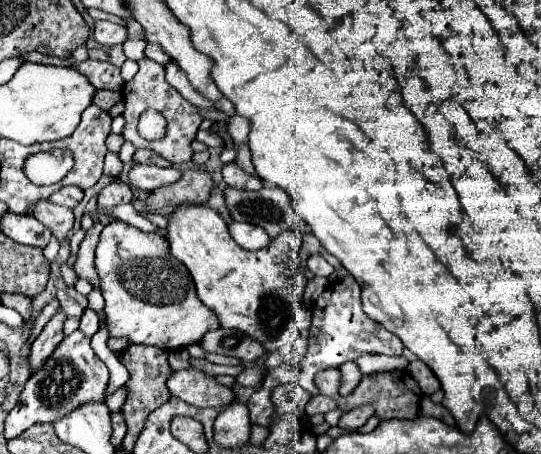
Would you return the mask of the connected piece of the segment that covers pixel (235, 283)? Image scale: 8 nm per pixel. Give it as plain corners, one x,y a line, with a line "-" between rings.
184,204
184,206
176,206
174,212
168,214
166,240
170,244
170,254
178,258
192,274
198,298
218,314
220,326
242,330
244,334
262,342
270,350
272,348
268,346
270,340
274,340
280,334
282,324
290,320
292,310
302,304
302,292
304,292
306,278
300,274
298,264
294,262
296,258
292,254
294,248
300,248
302,238
294,230
288,230
271,239
268,247
248,252
234,242
234,238
228,234
226,220
216,210
212,210
206,204

